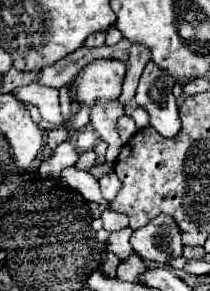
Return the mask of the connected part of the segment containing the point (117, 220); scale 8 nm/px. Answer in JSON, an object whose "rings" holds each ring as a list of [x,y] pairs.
{"rings":[[[105,210],[101,220],[103,220],[103,228],[109,230],[109,232],[123,230],[123,228],[129,226],[129,218],[125,214],[119,214],[119,212],[113,212],[113,210]]]}

